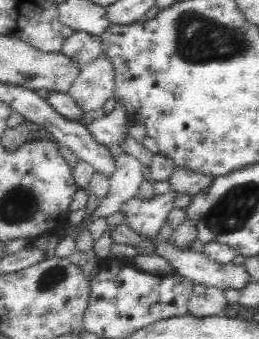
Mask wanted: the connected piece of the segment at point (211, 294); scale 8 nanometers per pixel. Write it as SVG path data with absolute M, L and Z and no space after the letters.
M194 285L188 300L188 314L205 318L223 314L229 304L223 290L217 287Z

